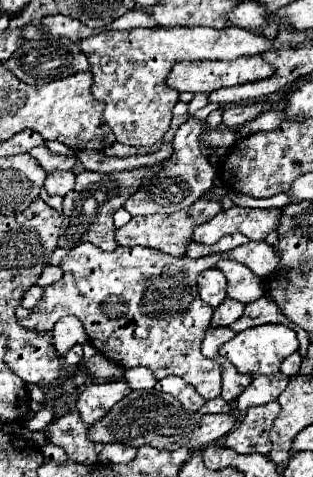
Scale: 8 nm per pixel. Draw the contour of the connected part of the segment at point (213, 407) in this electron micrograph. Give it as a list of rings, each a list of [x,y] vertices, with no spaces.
[[[221,397],[205,401],[205,405],[203,405],[199,411],[201,411],[201,413],[231,413],[229,403],[227,403],[225,399],[221,399]]]

